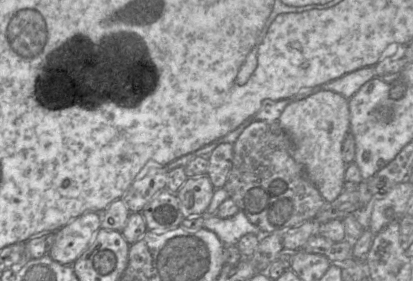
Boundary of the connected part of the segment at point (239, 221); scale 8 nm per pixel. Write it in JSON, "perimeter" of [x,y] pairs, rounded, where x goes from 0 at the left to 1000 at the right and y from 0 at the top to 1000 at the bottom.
{"perimeter":[[[584,747],[557,776],[494,758],[492,811],[516,822],[545,875],[574,875],[581,851],[600,829],[634,840],[632,815],[613,797]]]}

